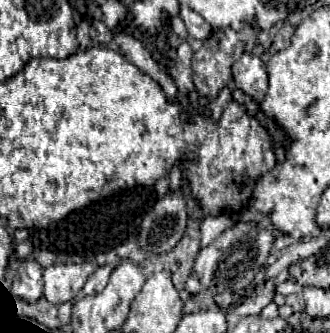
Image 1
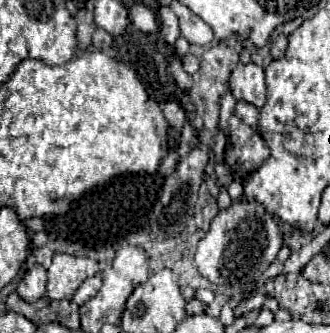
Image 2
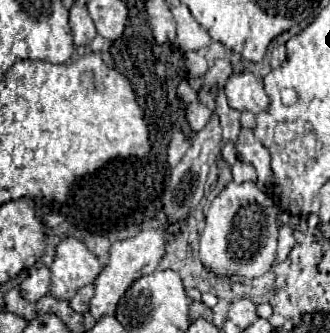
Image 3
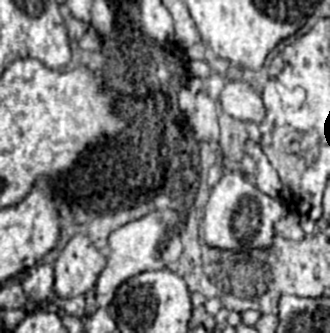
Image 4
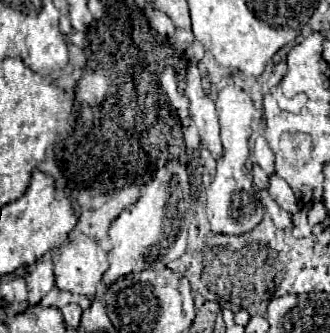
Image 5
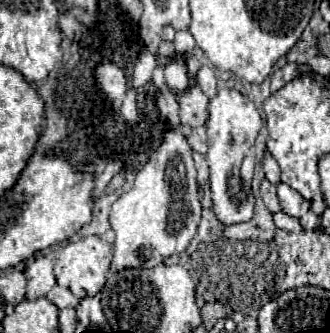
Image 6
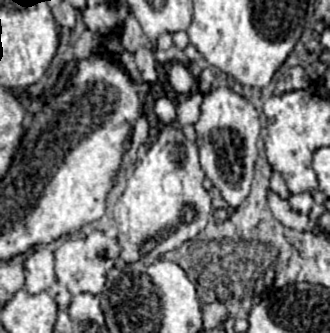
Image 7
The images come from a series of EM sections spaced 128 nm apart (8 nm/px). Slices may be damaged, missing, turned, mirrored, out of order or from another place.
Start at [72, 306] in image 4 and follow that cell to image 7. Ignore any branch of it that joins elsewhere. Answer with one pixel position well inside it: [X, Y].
[63, 327]

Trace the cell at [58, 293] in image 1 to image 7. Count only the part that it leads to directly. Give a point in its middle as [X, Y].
[82, 265]

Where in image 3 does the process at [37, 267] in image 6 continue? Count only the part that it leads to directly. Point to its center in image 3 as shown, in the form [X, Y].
[38, 284]

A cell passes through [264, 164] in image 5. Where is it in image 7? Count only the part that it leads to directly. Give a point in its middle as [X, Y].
[278, 184]

